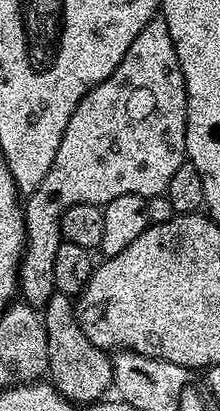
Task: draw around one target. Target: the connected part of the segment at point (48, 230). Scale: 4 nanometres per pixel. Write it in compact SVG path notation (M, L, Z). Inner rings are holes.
M154 18L151 22L147 22L147 26L143 26L139 38L135 38L135 42L131 42L131 50L127 50L127 54L123 54L123 62L119 62L117 69L106 80L99 82L99 86L92 88L79 102L79 106L75 106L75 114L71 114L71 122L67 122L67 130L63 130L63 142L59 142L59 150L55 153L55 162L51 162L51 170L47 170L47 178L43 178L43 182L39 182L39 190L32 192L24 201L25 252L21 255L19 269L19 296L22 301L29 304L33 309L41 310L44 309L47 302L51 302L54 292L57 291L55 286L55 250L59 250L59 246L63 242L63 217L65 212L80 204L103 206L128 192L146 198L162 195L167 190L175 170L179 170L179 166L187 163L185 155L186 134L187 90L183 82L183 70L179 66L179 58L175 54L175 46L171 42L171 30L167 30L167 22L164 18Z

